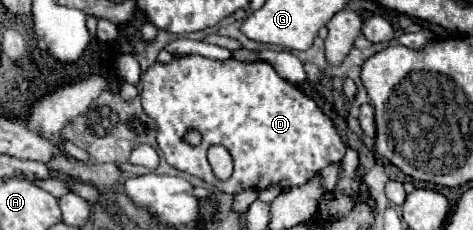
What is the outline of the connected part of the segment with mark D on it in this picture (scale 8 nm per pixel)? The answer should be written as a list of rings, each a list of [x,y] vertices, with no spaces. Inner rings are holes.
[[[182,56],[168,64],[154,64],[142,74],[142,106],[158,124],[158,146],[162,156],[170,166],[202,178],[214,184],[222,192],[240,192],[244,188],[264,190],[274,182],[280,182],[284,190],[304,184],[314,172],[322,170],[332,162],[344,158],[346,146],[340,140],[332,120],[316,106],[314,100],[304,96],[294,84],[282,80],[276,70],[266,62],[238,62],[230,60],[210,60],[204,56]],[[196,128],[202,132],[202,142],[198,146],[188,146],[184,142],[184,132]],[[212,144],[222,144],[230,150],[234,158],[234,172],[228,180],[218,180],[208,164],[206,150]]]

